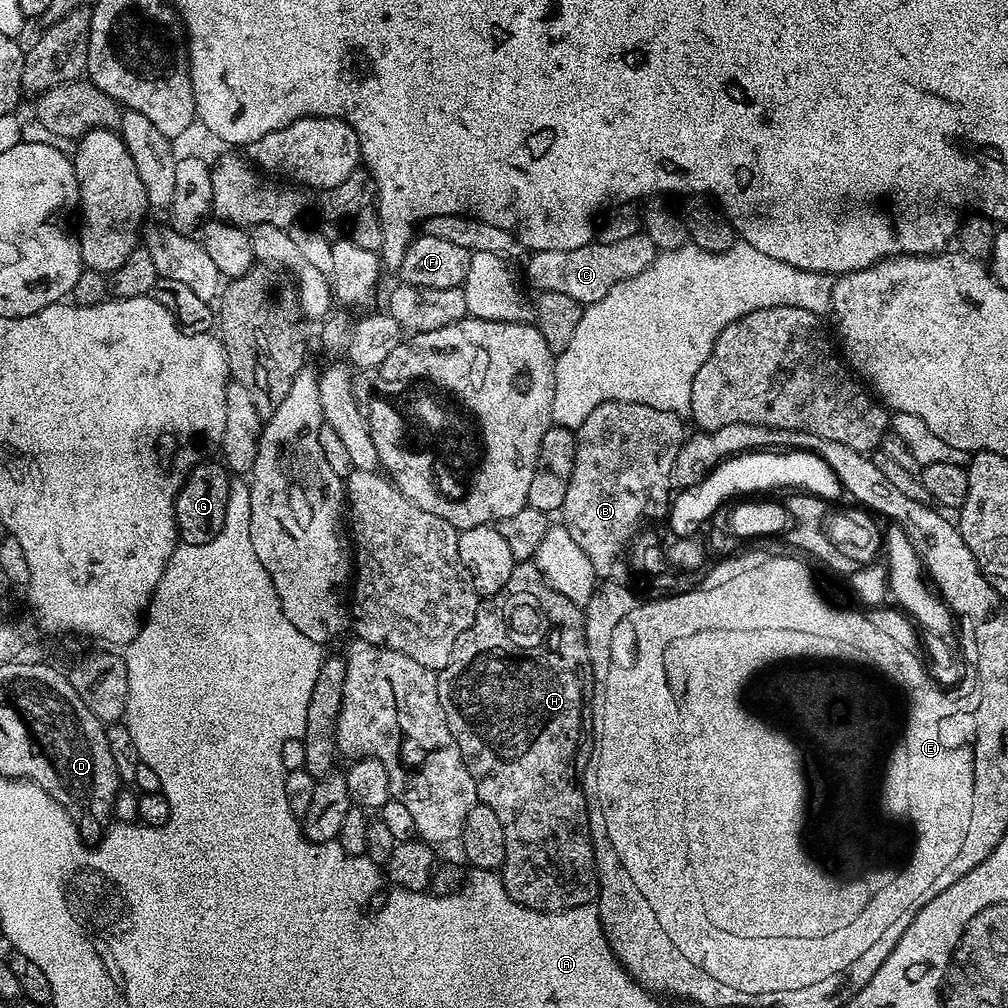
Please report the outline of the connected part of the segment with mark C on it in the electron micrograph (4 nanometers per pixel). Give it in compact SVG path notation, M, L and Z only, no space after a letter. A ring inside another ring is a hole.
M641 230L638 234L630 234L630 238L622 238L622 242L602 244L593 242L578 250L542 250L531 253L528 260L528 280L540 292L567 294L582 306L598 302L618 282L626 278L634 278L634 274L642 274L646 266L654 262L658 250L654 242Z

